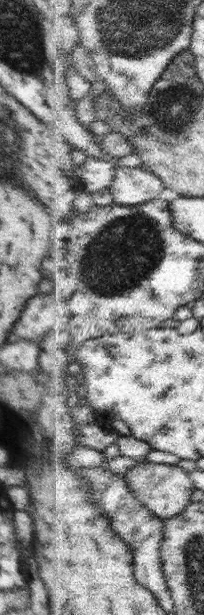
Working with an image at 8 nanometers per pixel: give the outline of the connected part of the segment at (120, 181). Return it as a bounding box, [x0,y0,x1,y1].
[110,164,166,206]

